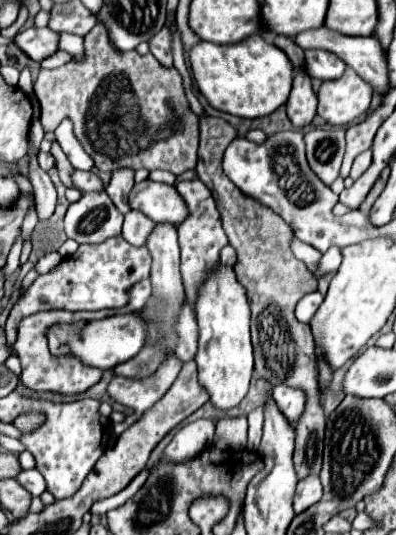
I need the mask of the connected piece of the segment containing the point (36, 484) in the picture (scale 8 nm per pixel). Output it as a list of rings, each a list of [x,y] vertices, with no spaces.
[[[29,469],[29,471],[21,471],[17,481],[33,495],[33,497],[39,497],[45,489],[47,489],[47,483],[43,479],[43,475],[37,471],[37,469]]]

